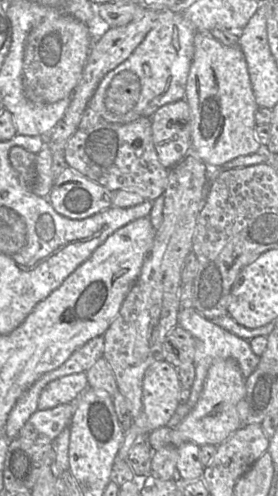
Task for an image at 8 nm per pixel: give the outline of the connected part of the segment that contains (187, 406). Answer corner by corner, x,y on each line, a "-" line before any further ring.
194,308
180,309
178,312
178,324
185,330
189,331
195,340
195,356
194,356
194,366
195,366
195,379
190,388
190,395
185,403
179,404
176,408
175,413
171,419
166,424
169,428
175,428
186,415
194,408
199,396
202,392
203,385
207,376
207,372
213,361
217,358
232,358
234,359
242,372
244,378
248,378
250,374
255,370
260,362
260,356
256,355
250,346
250,341
243,339
228,330
218,326
211,320
206,319
200,313
198,313

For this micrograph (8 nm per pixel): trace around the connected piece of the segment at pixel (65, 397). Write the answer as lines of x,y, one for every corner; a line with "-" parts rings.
86,372
66,375
49,382
41,391
37,410
47,410
61,404
76,403
79,395
88,388

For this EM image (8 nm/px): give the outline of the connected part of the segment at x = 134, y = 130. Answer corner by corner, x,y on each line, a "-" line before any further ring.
149,117
126,124
100,122
91,129
77,129
67,141
63,155
67,166
113,192
133,191
154,201
167,186
169,169
158,158

